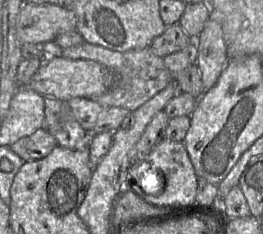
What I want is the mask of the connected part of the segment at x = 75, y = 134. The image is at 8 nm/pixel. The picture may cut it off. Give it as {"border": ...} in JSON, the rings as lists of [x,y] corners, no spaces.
{"border":[[[44,96],[45,118],[43,129],[57,140],[58,145],[76,149],[89,145],[90,134],[70,114],[67,103],[51,96]]]}

